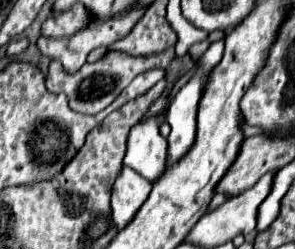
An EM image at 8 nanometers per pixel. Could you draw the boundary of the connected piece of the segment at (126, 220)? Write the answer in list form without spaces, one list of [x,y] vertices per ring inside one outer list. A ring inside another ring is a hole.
[[[123,167],[121,173],[115,179],[113,185],[113,197],[111,197],[111,211],[113,211],[113,221],[117,225],[117,229],[127,227],[135,213],[141,209],[141,205],[145,203],[145,199],[151,193],[149,181],[137,177],[137,173],[133,173],[133,169]]]

